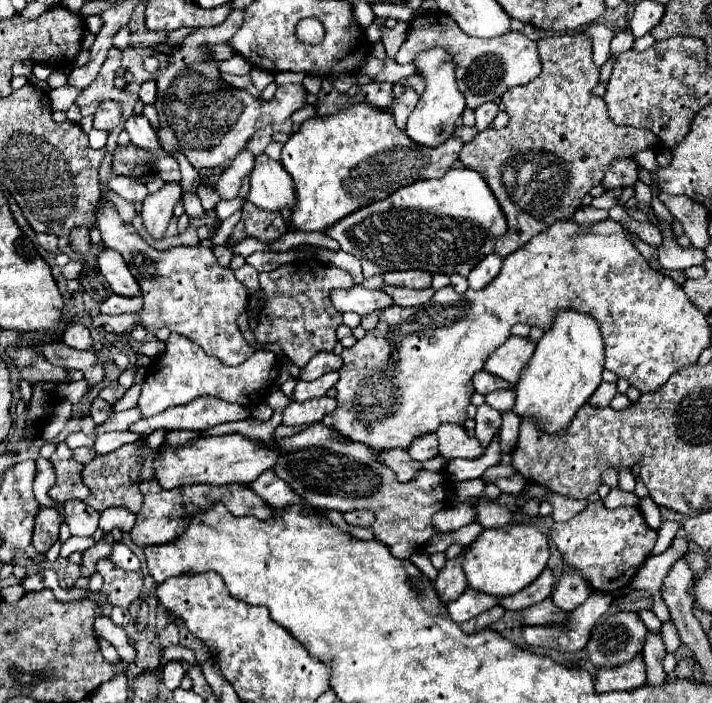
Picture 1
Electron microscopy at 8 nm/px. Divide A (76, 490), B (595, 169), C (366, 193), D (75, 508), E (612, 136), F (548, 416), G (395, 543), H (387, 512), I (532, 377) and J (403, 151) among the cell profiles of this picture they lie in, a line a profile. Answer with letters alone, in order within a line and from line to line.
A
B E
C J
D
F I
G H

